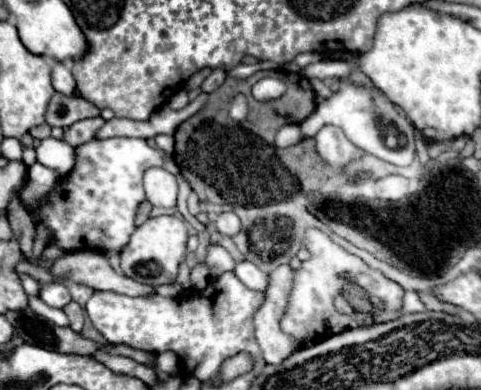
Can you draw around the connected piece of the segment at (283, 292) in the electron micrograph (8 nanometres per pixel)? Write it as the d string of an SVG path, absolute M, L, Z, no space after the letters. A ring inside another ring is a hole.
M280 265L270 273L268 287L264 291L264 301L254 313L254 331L256 341L262 349L264 361L270 365L282 363L288 355L292 355L298 345L286 333L282 333L278 319L288 303L288 293L292 287L292 267Z

